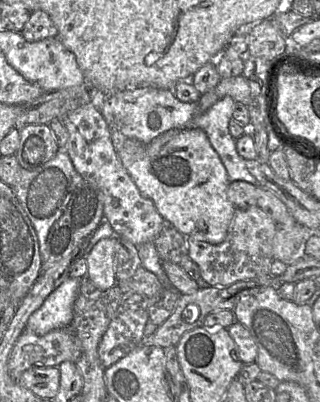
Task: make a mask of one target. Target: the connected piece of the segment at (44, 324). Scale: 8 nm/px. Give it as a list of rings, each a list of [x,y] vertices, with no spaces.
[[[69,276],[60,284],[29,317],[26,329],[45,335],[54,329],[70,326],[81,280]]]

